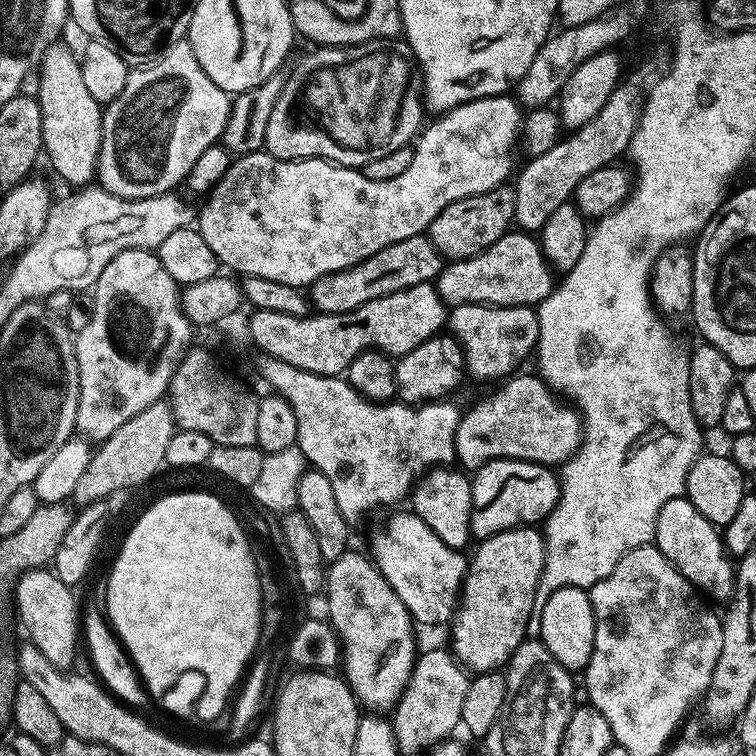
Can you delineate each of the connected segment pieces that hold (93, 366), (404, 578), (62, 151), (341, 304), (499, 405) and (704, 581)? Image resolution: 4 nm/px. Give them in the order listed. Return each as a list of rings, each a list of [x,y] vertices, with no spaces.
[[[131,248],[118,253],[96,280],[95,292],[92,317],[89,318],[88,325],[74,336],[80,379],[80,405],[76,426],[81,437],[99,442],[114,434],[114,430],[125,424],[129,416],[139,412],[141,408],[149,408],[167,393],[174,368],[171,363],[163,364],[160,355],[165,348],[172,362],[179,361],[193,343],[194,325],[184,317],[184,309],[180,307],[180,292],[176,280],[166,274],[155,251],[147,248]]]
[[[408,510],[389,518],[388,525],[373,538],[370,551],[376,568],[384,575],[394,594],[398,594],[417,625],[447,621],[453,615],[470,563],[469,557],[464,554],[448,548],[420,516]]]
[[[79,63],[39,65],[41,85],[36,100],[42,110],[43,155],[68,186],[88,186],[96,180],[102,146],[102,106],[86,90]]]
[[[427,235],[411,236],[378,250],[378,254],[370,254],[370,258],[346,270],[326,274],[315,280],[310,285],[310,304],[320,314],[349,312],[366,302],[374,302],[374,298],[382,298],[386,294],[394,294],[433,281],[440,275],[445,263],[445,257],[441,256]]]
[[[520,374],[509,375],[497,392],[461,415],[456,431],[456,460],[461,469],[475,470],[492,460],[532,460],[545,466],[560,466],[580,447],[579,411],[571,403],[557,399],[537,375],[516,375]]]
[[[674,496],[671,500],[665,502],[662,506],[662,510],[658,514],[658,518],[656,519],[656,534],[654,537],[654,543],[656,548],[662,555],[665,556],[666,559],[669,560],[670,563],[673,564],[675,568],[677,568],[680,573],[684,575],[687,580],[691,582],[697,589],[703,590],[705,588],[706,591],[709,592],[712,596],[717,596],[718,599],[722,600],[722,602],[727,601],[729,597],[731,597],[734,589],[734,560],[733,557],[730,555],[727,548],[724,547],[724,541],[722,539],[721,533],[718,531],[716,525],[712,524],[710,521],[707,520],[698,510],[695,509],[694,505],[685,498],[684,496]]]

